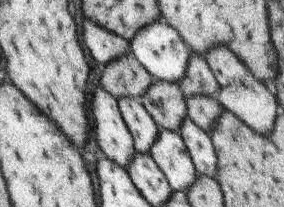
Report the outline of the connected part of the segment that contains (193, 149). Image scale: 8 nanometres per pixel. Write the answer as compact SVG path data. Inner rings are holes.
M186 116L179 133L188 148L197 173L215 178L218 158L209 132L199 128Z

